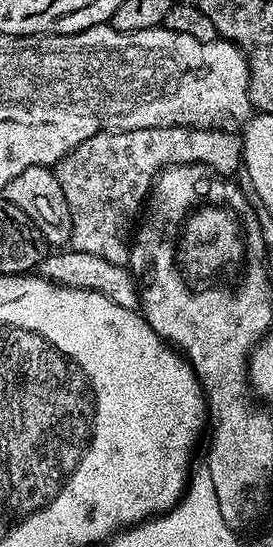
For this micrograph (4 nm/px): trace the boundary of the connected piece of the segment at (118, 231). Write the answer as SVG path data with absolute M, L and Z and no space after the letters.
M179 126L176 128L141 128L127 132L97 132L92 138L80 142L56 165L56 173L60 187L64 190L64 198L71 211L71 236L69 243L73 251L84 254L96 254L96 258L104 258L104 262L129 265L132 233L136 221L144 208L144 201L149 197L154 179L163 168L171 164L205 164L209 171L217 175L230 176L239 171L242 161L242 141L239 135L222 132L222 128L192 128Z

